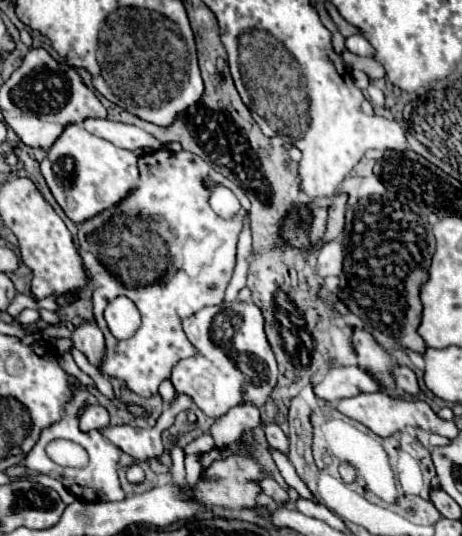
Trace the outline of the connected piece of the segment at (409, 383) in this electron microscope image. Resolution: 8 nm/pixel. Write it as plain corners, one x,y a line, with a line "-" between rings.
393,366
393,376
395,376
395,384
401,384
401,390
409,396
417,396
419,386
417,386
417,378
413,374
413,370
409,370
407,366

